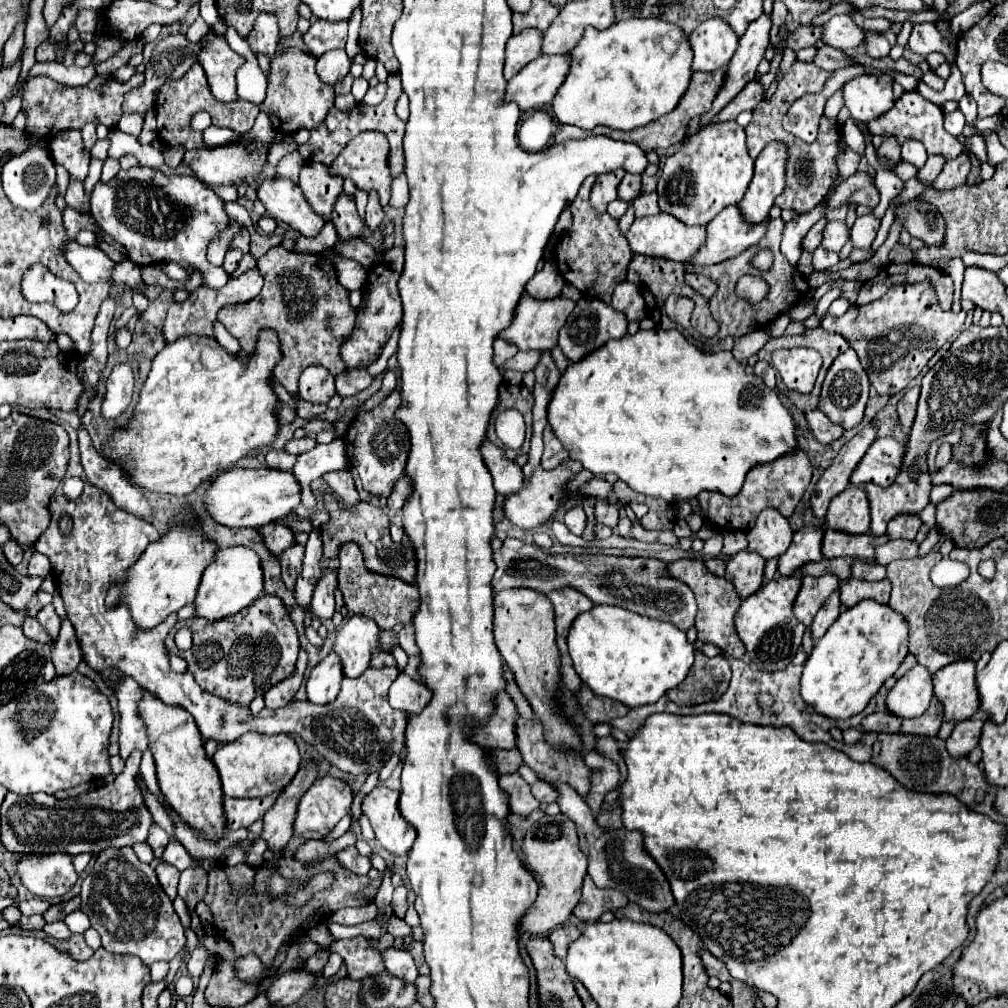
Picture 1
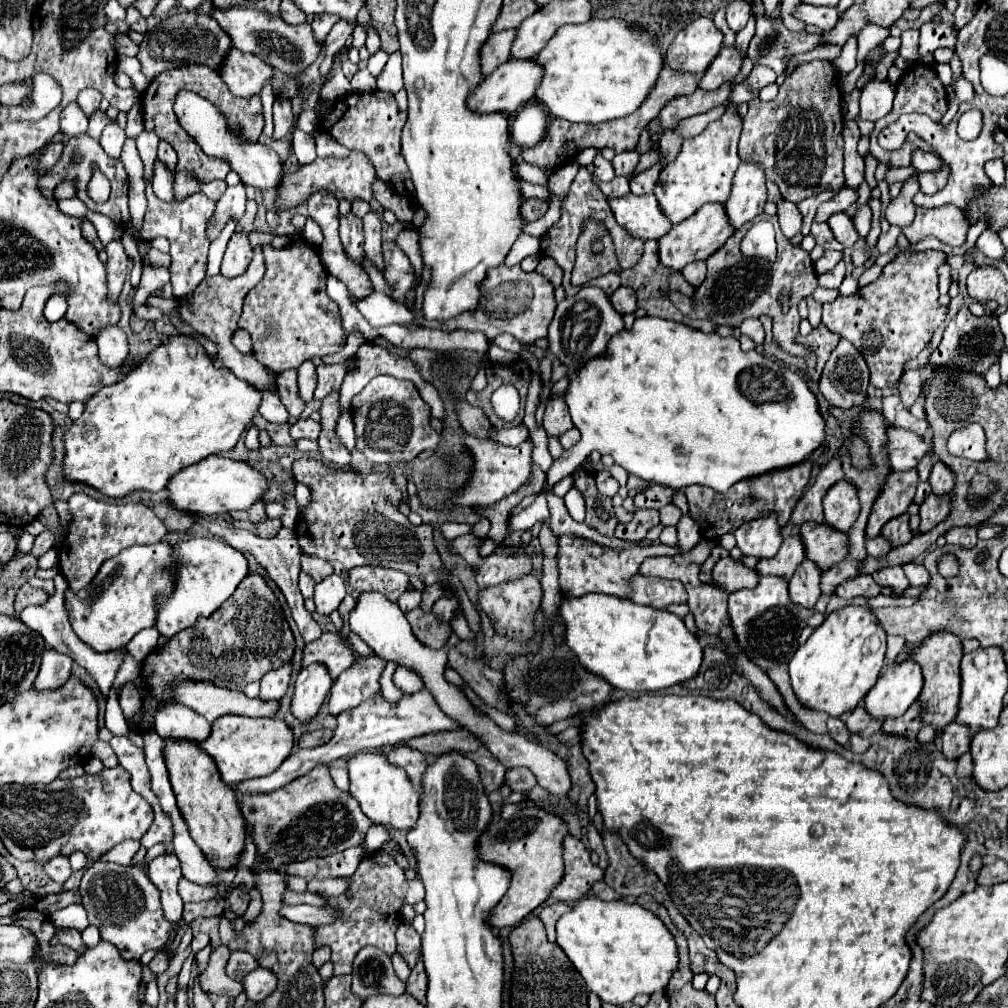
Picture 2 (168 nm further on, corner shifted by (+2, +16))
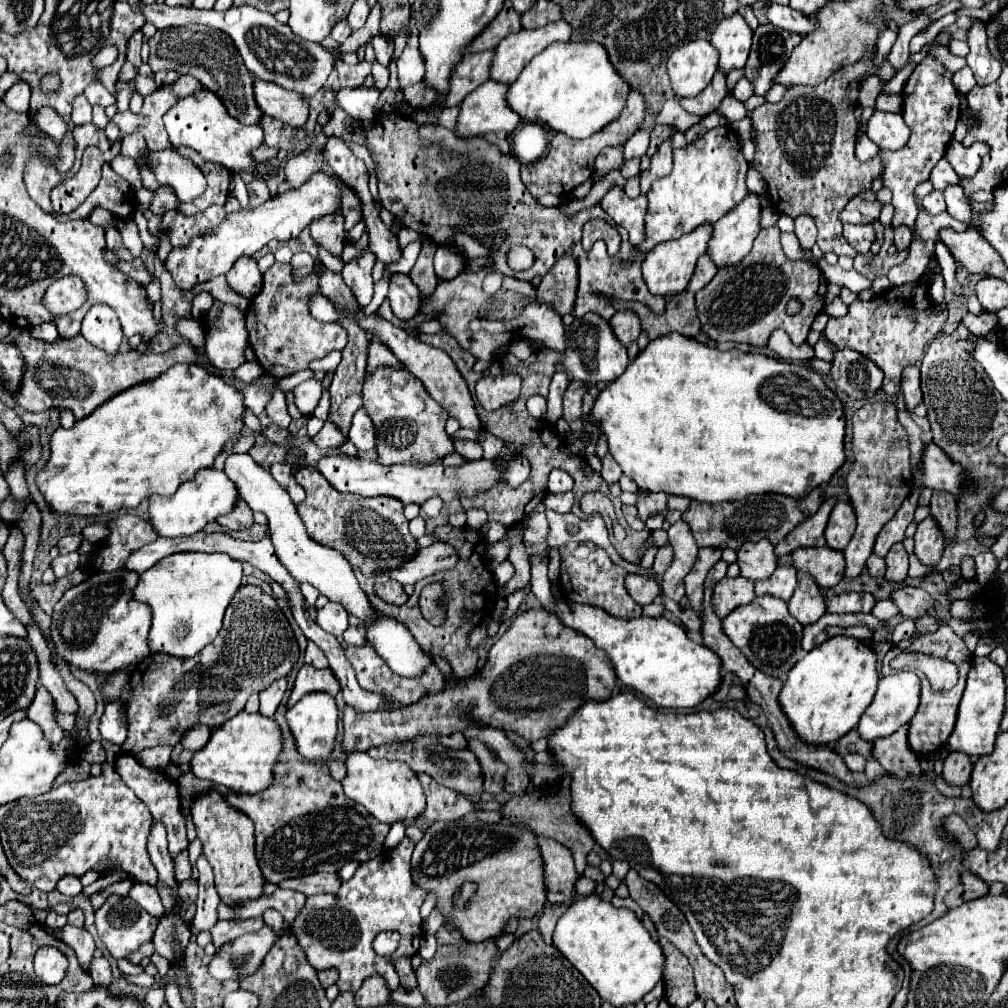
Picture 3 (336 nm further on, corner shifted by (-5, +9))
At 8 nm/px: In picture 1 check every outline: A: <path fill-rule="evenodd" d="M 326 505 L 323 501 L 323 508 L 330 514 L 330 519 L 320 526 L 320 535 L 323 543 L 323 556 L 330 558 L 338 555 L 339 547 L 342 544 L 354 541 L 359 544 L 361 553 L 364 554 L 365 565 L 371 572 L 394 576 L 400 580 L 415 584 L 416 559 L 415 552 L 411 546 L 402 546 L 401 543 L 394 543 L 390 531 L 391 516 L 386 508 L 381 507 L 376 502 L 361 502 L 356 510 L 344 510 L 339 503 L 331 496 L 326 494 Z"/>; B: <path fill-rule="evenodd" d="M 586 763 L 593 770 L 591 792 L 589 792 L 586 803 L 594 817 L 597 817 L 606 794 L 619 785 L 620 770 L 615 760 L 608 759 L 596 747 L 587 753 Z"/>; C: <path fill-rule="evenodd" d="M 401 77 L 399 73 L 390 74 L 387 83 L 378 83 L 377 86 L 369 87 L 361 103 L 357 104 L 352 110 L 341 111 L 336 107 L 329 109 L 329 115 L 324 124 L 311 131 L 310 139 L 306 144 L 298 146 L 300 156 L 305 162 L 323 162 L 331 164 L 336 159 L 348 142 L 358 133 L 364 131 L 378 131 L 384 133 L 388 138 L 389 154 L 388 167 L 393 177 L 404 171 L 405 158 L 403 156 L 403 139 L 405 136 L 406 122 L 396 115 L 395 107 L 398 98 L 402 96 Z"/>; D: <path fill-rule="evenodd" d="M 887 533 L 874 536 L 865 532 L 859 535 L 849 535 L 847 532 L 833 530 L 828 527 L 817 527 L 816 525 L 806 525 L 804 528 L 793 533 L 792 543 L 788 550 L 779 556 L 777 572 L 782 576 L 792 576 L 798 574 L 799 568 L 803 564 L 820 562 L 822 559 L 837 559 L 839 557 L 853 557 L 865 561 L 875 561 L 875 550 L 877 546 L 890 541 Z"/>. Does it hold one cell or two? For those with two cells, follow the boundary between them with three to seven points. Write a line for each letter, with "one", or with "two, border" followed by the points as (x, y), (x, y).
A: one
B: one
C: two, border (387, 83), (386, 93), (378, 103), (373, 105), (361, 103)
D: two, border (824, 527), (820, 552), (825, 558)

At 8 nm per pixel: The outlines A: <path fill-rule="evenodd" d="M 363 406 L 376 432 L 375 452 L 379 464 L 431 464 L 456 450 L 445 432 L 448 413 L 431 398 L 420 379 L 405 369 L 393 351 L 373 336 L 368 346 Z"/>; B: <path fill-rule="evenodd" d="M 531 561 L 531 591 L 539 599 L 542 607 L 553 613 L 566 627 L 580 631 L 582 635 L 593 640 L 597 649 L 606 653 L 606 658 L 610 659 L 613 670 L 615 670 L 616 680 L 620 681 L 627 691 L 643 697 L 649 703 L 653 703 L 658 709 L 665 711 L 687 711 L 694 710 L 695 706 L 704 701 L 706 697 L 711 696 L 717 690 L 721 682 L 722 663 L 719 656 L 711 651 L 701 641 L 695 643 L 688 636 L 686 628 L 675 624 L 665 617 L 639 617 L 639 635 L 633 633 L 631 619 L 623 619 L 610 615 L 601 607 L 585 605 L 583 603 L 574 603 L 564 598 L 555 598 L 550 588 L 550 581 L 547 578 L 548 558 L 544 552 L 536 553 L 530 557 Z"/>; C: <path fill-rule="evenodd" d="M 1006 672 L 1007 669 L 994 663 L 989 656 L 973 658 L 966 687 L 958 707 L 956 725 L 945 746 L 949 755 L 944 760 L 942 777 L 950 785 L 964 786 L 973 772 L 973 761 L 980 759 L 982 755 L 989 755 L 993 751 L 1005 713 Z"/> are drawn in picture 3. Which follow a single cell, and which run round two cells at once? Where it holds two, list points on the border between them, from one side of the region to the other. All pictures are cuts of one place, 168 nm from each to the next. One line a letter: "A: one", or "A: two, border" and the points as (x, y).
A: two, border (404, 369), (380, 366), (366, 378)
B: one
C: two, border (949, 752), (951, 750), (960, 750), (968, 754), (973, 760)

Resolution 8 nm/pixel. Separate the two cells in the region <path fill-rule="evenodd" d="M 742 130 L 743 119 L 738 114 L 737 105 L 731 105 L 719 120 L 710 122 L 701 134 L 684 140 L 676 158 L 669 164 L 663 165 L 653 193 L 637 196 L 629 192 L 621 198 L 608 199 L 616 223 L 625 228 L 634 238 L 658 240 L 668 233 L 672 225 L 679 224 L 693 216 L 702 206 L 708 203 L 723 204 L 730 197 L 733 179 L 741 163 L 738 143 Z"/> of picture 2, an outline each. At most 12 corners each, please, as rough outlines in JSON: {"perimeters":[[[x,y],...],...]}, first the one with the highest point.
{"perimeters":[[[731,105],[663,165],[672,225],[729,199],[743,119]],[[654,193],[608,199],[634,238],[658,240],[672,224]]]}

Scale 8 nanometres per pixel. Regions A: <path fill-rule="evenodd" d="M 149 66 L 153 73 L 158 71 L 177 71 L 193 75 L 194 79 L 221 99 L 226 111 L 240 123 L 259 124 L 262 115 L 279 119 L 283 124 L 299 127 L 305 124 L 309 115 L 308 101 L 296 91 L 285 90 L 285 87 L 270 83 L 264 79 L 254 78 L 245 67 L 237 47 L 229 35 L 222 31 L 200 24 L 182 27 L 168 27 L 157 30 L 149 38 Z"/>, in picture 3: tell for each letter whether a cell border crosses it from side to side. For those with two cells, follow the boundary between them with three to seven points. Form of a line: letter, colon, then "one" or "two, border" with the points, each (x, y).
A: two, border (254, 78), (252, 82), (253, 100), (262, 114)

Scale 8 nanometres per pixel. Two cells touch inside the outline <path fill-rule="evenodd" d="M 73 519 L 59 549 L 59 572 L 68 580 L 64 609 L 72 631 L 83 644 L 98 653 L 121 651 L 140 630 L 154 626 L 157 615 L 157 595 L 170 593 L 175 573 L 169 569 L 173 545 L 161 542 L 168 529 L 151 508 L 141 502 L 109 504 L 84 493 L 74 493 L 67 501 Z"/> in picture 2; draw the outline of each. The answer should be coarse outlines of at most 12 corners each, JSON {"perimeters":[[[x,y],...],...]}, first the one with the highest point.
{"perimeters":[[[84,493],[59,572],[79,592],[122,550],[161,541],[168,529],[141,502]],[[159,541],[106,560],[66,590],[72,631],[98,653],[154,626],[170,593],[173,547]]]}

